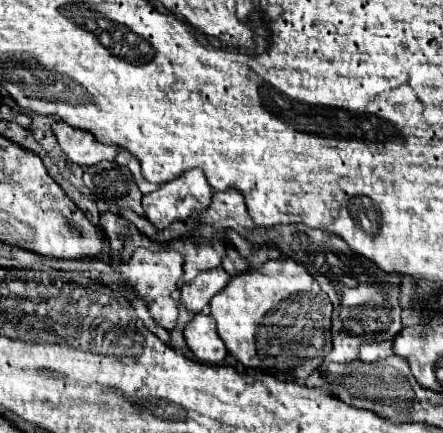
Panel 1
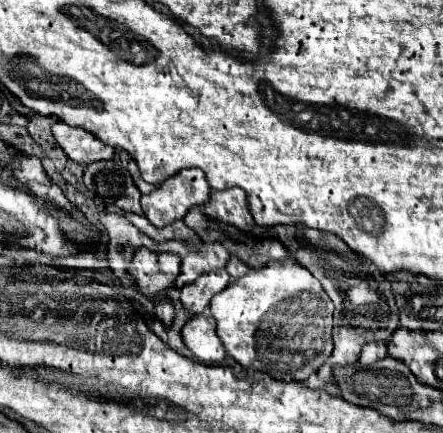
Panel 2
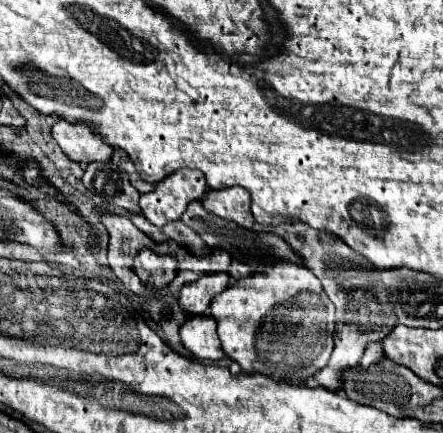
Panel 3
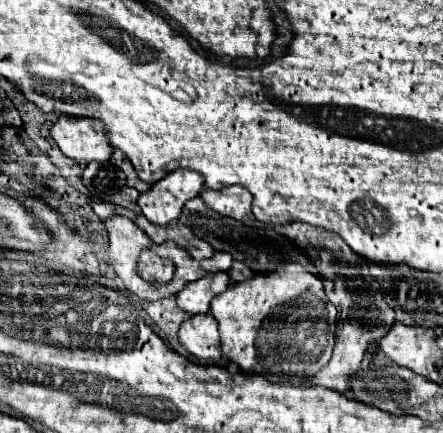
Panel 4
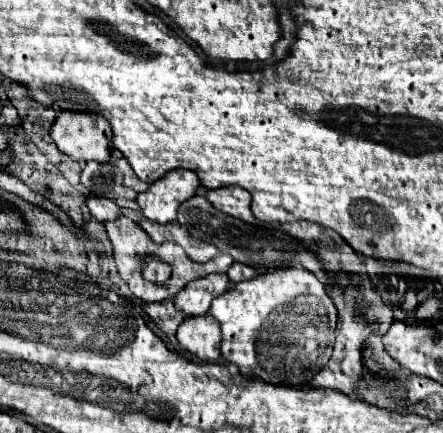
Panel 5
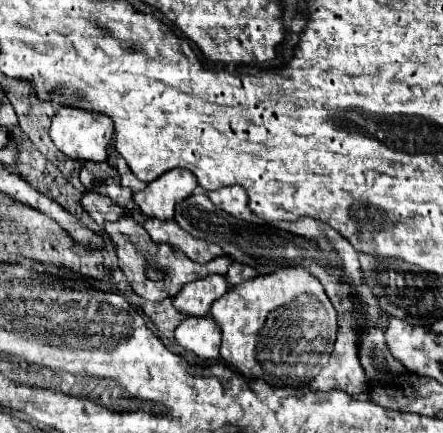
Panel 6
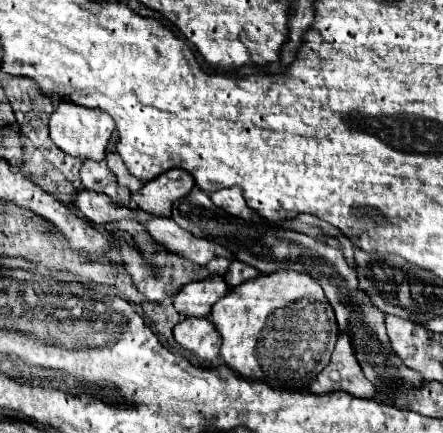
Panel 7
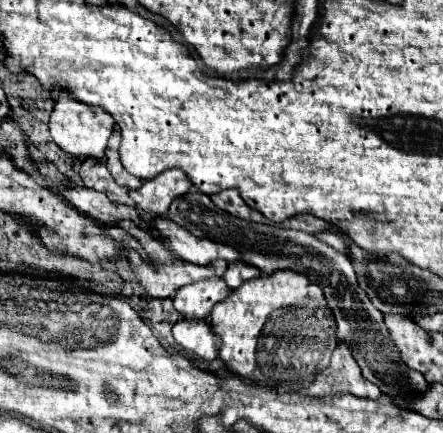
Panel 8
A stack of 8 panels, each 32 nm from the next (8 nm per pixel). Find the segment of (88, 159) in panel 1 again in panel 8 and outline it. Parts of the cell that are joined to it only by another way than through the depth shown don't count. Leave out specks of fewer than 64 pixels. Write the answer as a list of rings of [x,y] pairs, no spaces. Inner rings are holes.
[[[60,92],[50,116],[50,136],[66,154],[76,158],[102,160],[112,130],[114,120],[108,112],[104,112],[98,106],[86,106],[82,102],[76,102],[72,96],[68,96],[68,92]]]

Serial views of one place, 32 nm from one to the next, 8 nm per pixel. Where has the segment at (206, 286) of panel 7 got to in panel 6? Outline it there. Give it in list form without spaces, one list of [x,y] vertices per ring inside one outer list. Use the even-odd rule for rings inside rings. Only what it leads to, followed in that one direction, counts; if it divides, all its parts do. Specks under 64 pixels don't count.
[[[210,274],[202,280],[194,280],[186,284],[176,296],[174,306],[186,316],[206,316],[212,302],[220,298],[228,290],[226,276]]]

